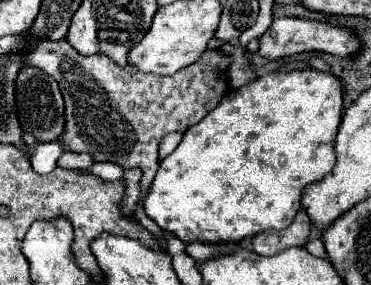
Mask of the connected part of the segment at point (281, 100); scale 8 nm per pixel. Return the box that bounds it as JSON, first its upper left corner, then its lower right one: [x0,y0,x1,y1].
[143,69,343,245]

